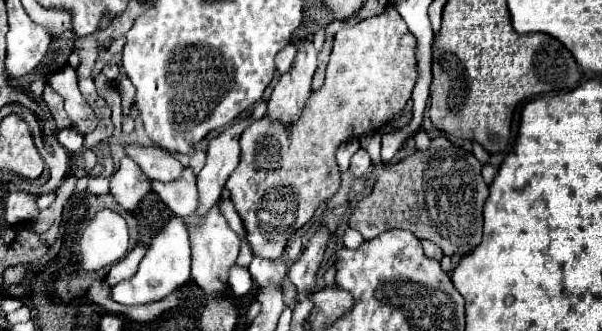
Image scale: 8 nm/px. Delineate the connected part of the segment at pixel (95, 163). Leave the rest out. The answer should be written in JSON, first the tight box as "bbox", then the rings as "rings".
{"bbox":[74,151,102,175],"rings":[[[82,151],[82,155],[74,161],[74,173],[76,175],[100,175],[102,173],[102,163],[96,151]]]}

